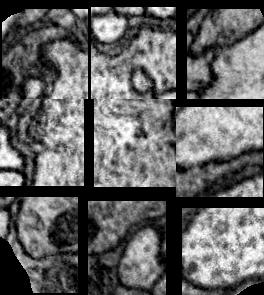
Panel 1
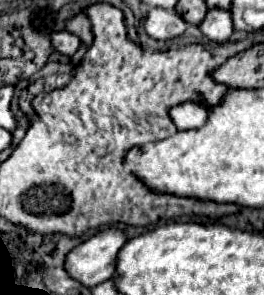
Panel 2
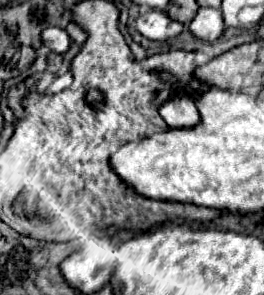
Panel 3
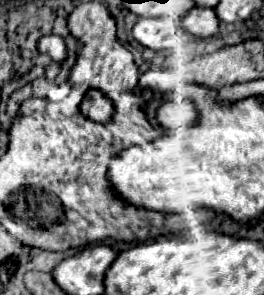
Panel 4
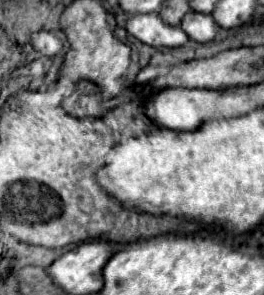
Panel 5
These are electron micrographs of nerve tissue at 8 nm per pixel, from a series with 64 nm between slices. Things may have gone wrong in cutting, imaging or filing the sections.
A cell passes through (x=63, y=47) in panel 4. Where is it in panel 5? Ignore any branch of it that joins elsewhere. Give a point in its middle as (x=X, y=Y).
(x=45, y=43)

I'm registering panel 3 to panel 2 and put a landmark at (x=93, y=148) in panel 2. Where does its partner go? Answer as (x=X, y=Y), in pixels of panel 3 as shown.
(x=90, y=146)

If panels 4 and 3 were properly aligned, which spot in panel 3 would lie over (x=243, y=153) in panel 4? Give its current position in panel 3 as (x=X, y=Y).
(x=241, y=156)

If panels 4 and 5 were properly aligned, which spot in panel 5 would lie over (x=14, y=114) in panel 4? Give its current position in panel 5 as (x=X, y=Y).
(x=13, y=109)

